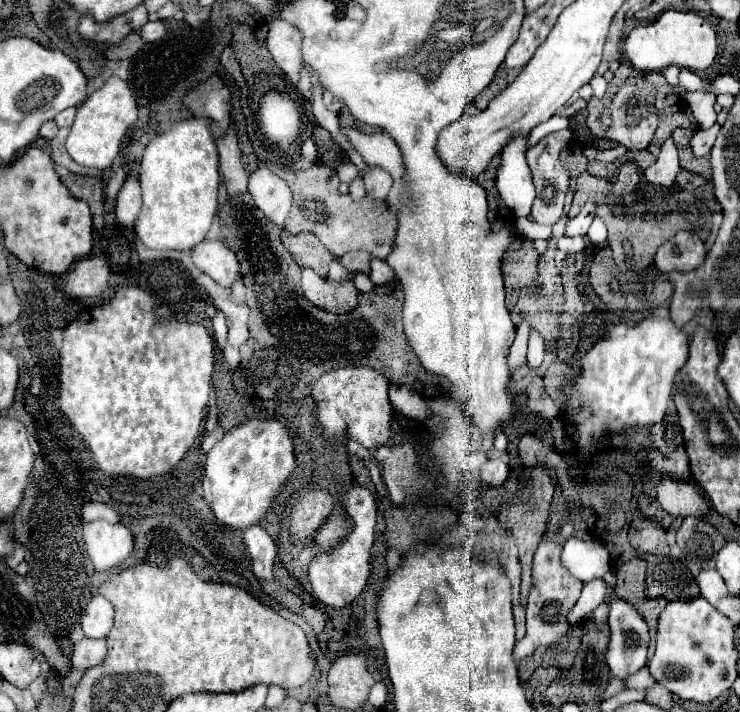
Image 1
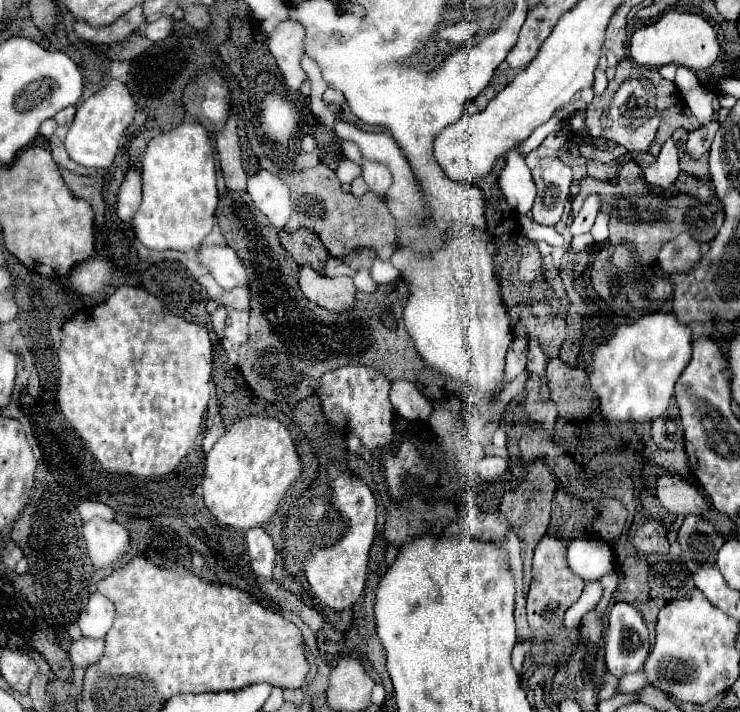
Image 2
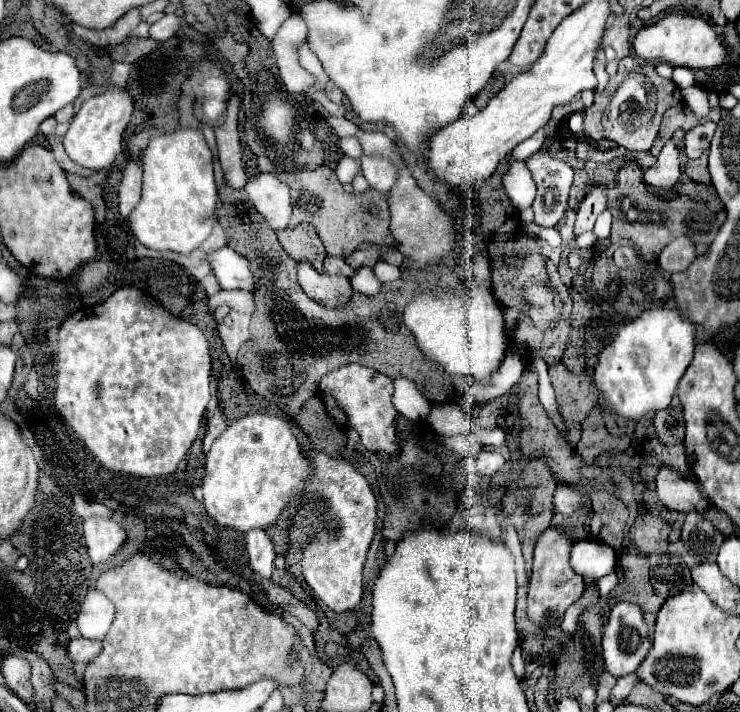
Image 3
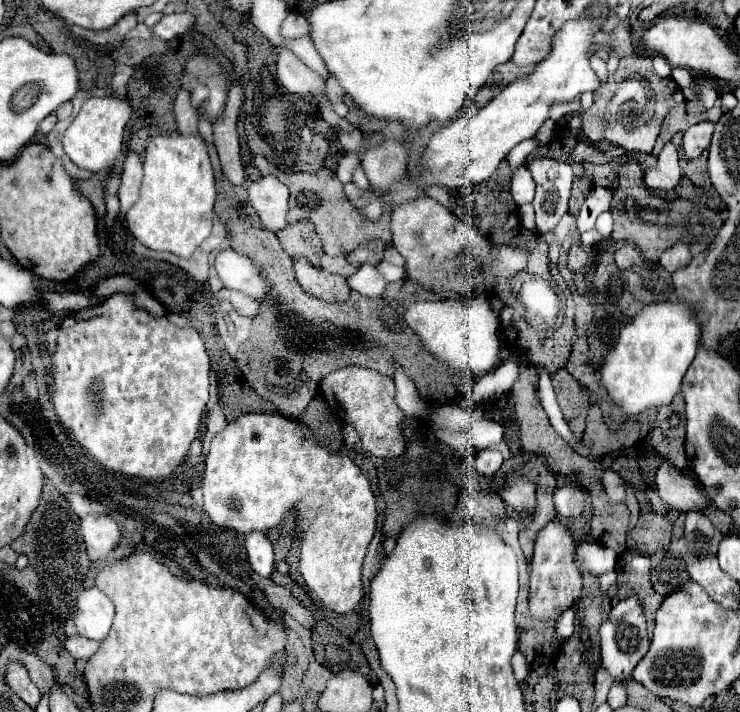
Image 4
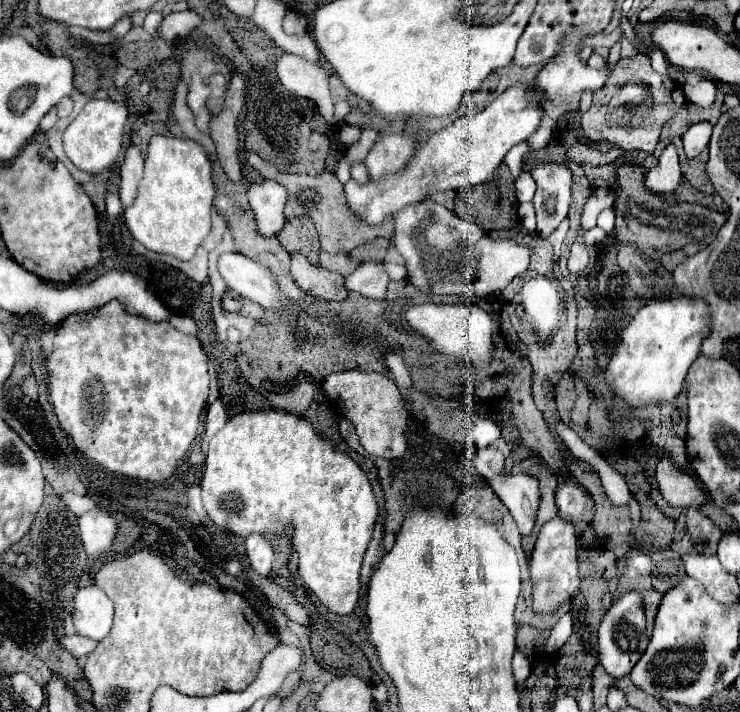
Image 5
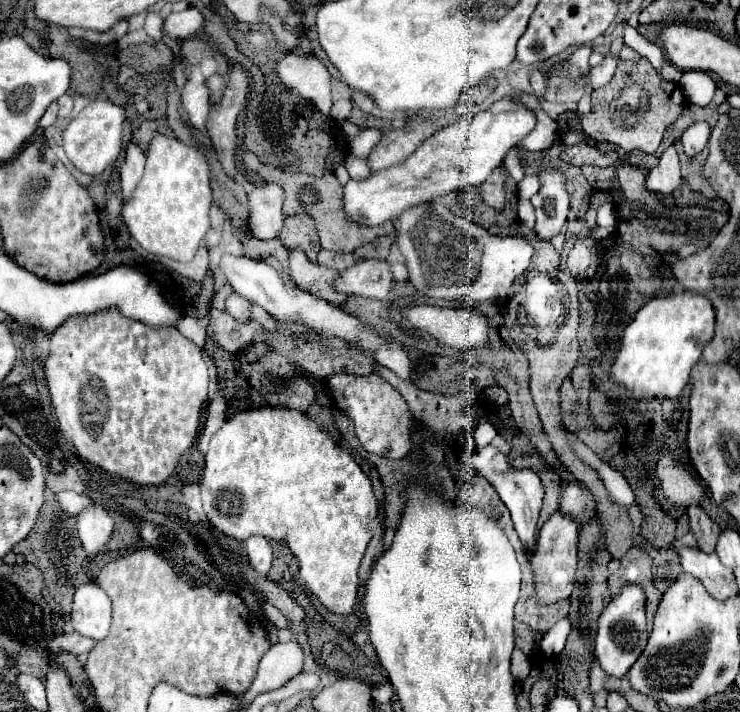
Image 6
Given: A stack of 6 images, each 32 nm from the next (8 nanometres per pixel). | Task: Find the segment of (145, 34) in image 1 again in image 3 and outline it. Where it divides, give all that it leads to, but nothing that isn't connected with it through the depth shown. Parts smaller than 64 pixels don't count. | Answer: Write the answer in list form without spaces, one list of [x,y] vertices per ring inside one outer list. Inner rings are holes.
[[[164,14],[158,22],[154,22],[148,30],[148,36],[152,40],[164,42],[174,36],[174,32],[184,24],[184,18],[176,18],[176,14]]]

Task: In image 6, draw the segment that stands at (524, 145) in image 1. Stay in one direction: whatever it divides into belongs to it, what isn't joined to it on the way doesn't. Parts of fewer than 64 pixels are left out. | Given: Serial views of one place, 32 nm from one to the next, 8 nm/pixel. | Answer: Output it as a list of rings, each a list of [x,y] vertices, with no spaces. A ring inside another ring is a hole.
[[[524,176],[520,182],[518,182],[518,198],[524,198],[524,200],[530,200],[536,192],[538,192],[538,178],[536,176]]]

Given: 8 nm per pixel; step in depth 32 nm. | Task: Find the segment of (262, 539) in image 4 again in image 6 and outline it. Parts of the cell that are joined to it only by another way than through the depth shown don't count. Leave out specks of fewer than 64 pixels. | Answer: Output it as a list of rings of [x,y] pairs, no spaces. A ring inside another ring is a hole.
[[[252,536],[246,540],[246,554],[248,554],[248,560],[250,560],[250,566],[266,576],[270,566],[272,566],[272,546],[266,538],[262,536]]]

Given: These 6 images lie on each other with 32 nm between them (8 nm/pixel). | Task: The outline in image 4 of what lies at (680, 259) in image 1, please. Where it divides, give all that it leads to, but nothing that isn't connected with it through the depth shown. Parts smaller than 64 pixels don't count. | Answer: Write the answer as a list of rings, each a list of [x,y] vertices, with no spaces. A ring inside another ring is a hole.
[[[678,240],[674,246],[670,246],[668,250],[664,250],[662,256],[660,256],[662,268],[668,270],[668,272],[676,272],[676,270],[688,266],[688,260],[692,260],[692,252],[690,252],[688,246],[690,246],[688,242]]]

